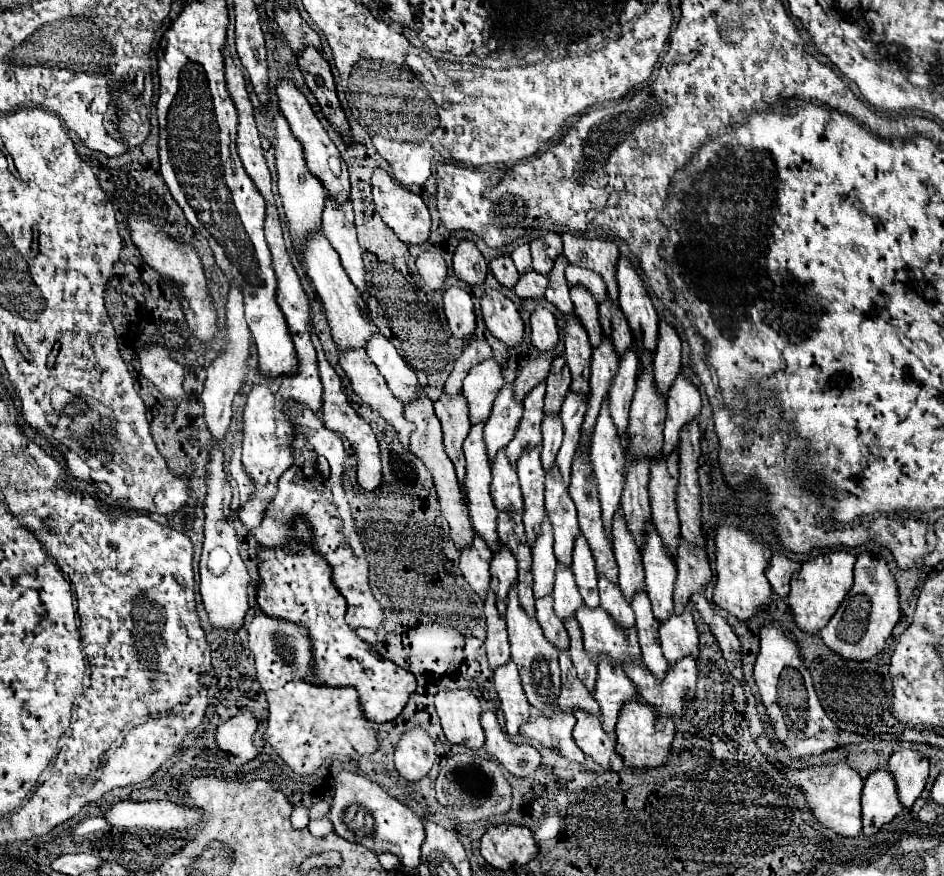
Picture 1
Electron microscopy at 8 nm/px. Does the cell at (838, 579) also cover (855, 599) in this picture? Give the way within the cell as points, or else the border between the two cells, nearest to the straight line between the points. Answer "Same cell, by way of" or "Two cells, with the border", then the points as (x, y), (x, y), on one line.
Two cells, with the border (819, 632), (827, 625), (829, 619), (843, 602), (845, 595), (853, 586), (853, 569), (856, 557)

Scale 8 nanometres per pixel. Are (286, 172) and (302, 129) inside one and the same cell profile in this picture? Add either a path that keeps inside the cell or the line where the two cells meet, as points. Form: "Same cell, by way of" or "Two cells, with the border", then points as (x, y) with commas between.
Two cells, with the border (281, 112), (287, 123), (289, 123), (289, 127), (293, 130), (293, 135), (301, 142), (302, 152), (305, 152), (307, 167), (315, 176)

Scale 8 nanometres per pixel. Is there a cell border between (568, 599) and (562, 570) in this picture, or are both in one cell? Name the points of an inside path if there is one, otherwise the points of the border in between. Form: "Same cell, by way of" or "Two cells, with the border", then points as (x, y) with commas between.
Same cell, by way of (567, 585)

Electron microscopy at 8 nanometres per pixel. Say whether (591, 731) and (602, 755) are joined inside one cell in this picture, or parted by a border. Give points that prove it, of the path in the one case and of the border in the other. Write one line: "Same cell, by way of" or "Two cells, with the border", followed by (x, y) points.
Same cell, by way of (595, 744)

